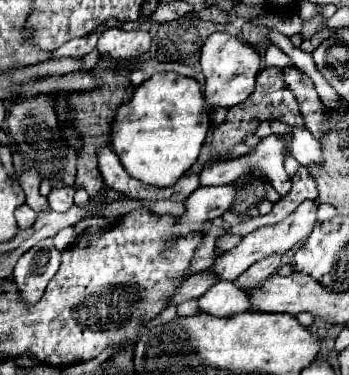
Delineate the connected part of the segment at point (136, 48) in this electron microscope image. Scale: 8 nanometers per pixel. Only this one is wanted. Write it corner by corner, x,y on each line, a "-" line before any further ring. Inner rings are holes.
108,29
98,39
98,51
110,53
114,59
140,57
150,49
152,37
148,31

